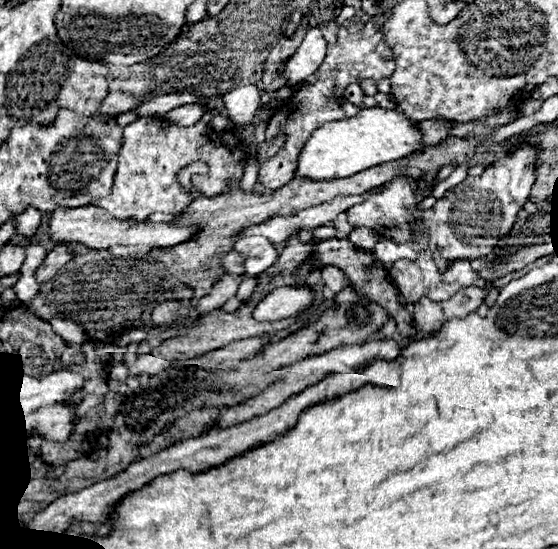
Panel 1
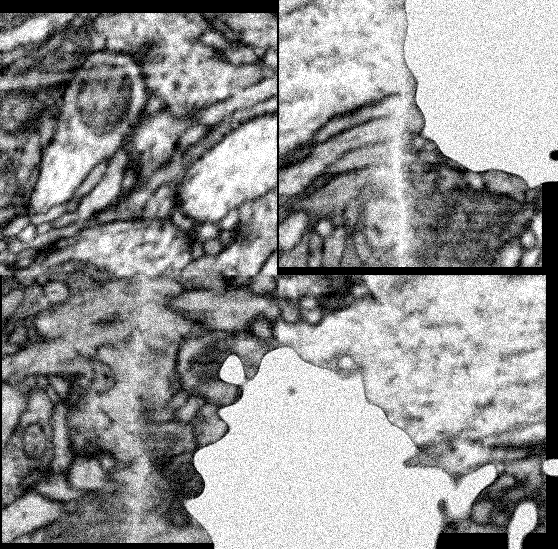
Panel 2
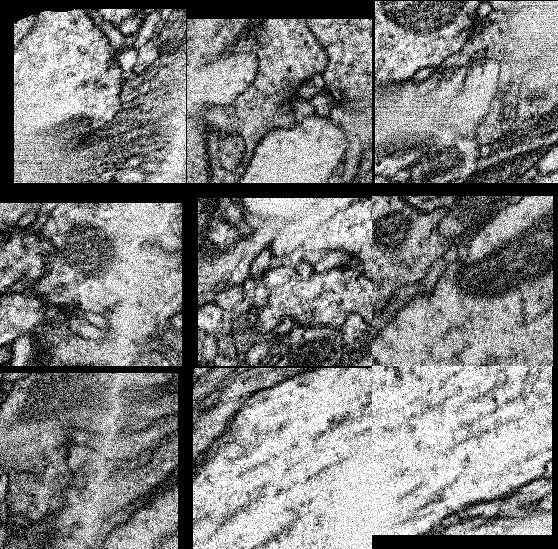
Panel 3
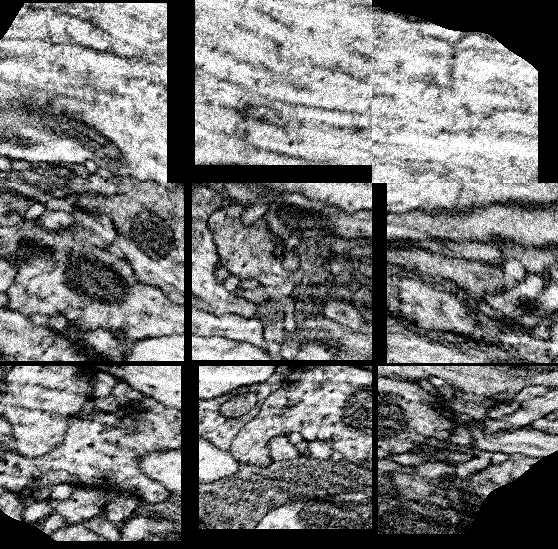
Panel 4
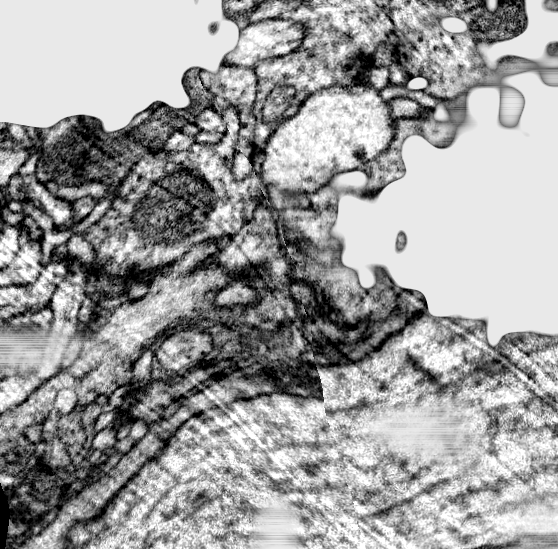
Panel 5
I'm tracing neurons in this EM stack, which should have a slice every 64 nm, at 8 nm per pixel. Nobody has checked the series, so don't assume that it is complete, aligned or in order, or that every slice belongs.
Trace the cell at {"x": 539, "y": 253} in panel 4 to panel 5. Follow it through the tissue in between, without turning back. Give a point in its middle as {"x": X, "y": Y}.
{"x": 125, "y": 445}

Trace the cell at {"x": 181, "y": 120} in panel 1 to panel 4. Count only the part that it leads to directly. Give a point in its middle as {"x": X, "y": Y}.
{"x": 320, "y": 450}

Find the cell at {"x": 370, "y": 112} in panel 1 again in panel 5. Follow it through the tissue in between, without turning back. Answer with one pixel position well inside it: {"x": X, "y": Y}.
{"x": 338, "y": 129}

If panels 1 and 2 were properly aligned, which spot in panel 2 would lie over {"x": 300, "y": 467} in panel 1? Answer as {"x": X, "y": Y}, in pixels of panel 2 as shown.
{"x": 303, "y": 87}

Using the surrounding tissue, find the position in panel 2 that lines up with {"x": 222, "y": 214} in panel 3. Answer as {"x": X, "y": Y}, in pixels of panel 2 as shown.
{"x": 59, "y": 390}

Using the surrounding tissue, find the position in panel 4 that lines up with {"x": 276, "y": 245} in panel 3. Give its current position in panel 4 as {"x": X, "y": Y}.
{"x": 261, "y": 327}

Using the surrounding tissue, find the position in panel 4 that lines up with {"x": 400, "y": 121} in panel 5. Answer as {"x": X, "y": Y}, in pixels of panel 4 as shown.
{"x": 130, "y": 349}

